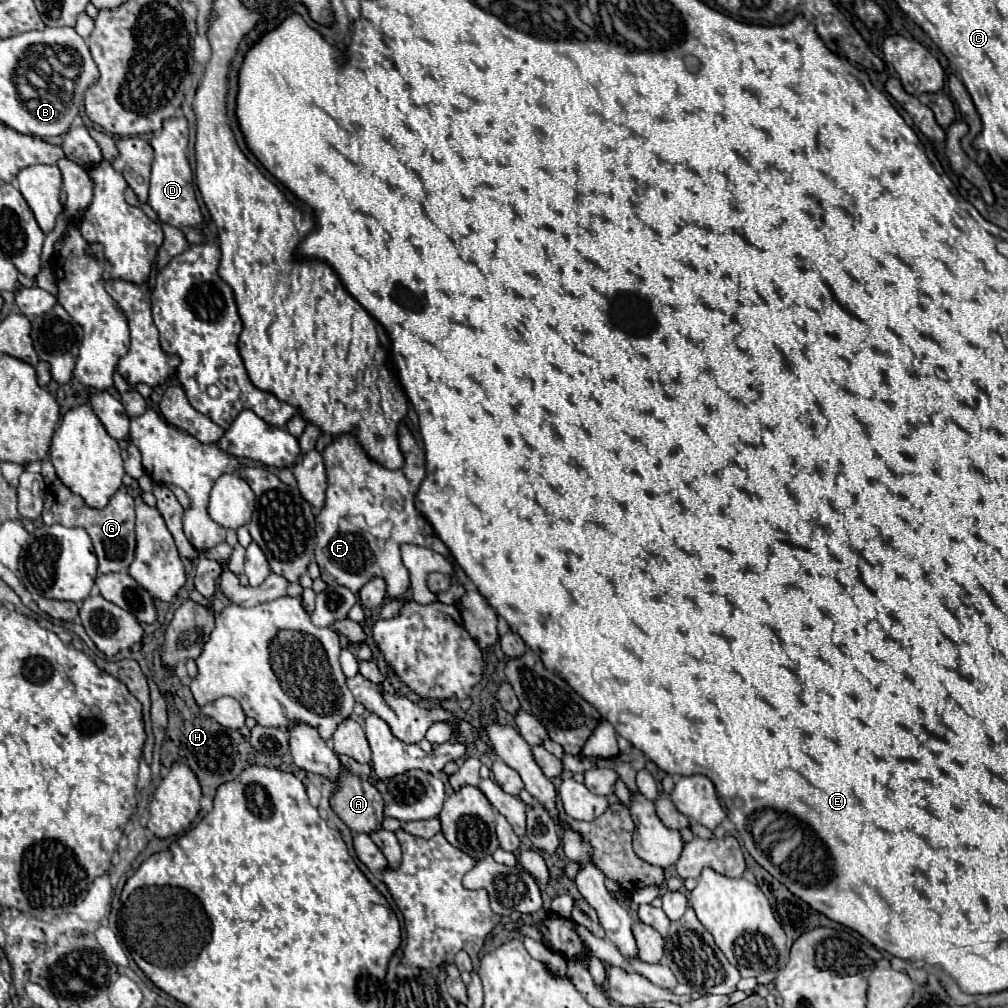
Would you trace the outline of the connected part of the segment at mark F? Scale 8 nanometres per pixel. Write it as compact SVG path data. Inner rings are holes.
M405 422L399 424L397 438L399 450L405 458L405 464L397 470L387 470L379 462L369 458L369 454L361 448L355 436L349 434L337 436L335 442L323 450L329 486L325 492L325 506L321 508L315 526L315 558L319 562L321 578L325 580L325 584L341 584L353 594L357 594L373 576L381 576L387 582L387 594L391 598L401 598L409 588L409 570L401 562L401 544L425 546L451 560L447 546L439 540L425 516L421 516L421 512L415 508L415 494L425 478L425 454L417 446ZM363 504L377 504L377 516L381 516L379 504L395 504L395 520L393 516L385 514L391 522L379 524L389 530L383 530L375 536L351 524L349 516L363 514Z

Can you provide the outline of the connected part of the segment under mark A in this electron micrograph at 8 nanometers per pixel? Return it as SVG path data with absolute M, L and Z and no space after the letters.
M347 768L335 780L335 790L329 798L333 812L351 828L351 832L369 834L381 828L383 798L369 780L353 776Z

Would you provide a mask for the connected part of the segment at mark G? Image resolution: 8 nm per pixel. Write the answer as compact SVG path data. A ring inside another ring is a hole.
M57 478L45 492L43 504L43 524L63 524L63 526L81 526L93 540L95 554L99 560L99 572L125 572L135 558L135 512L133 512L133 496L125 490L117 490L105 508L91 508L83 502L81 496L73 494L67 486Z

